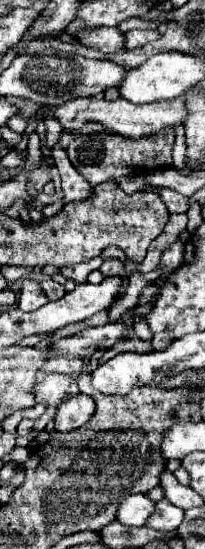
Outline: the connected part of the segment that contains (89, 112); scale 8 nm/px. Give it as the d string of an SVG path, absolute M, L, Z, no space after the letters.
M173 98L173 100L161 100L161 102L151 102L151 104L133 104L129 100L71 100L65 102L63 106L53 106L51 114L55 114L61 120L61 126L65 130L75 130L81 128L87 120L97 120L101 122L107 130L117 132L121 136L129 136L129 138L139 138L139 136L147 136L147 134L157 134L159 130L165 128L177 128L183 126L185 116L187 116L187 108L185 108L185 100L181 98Z

